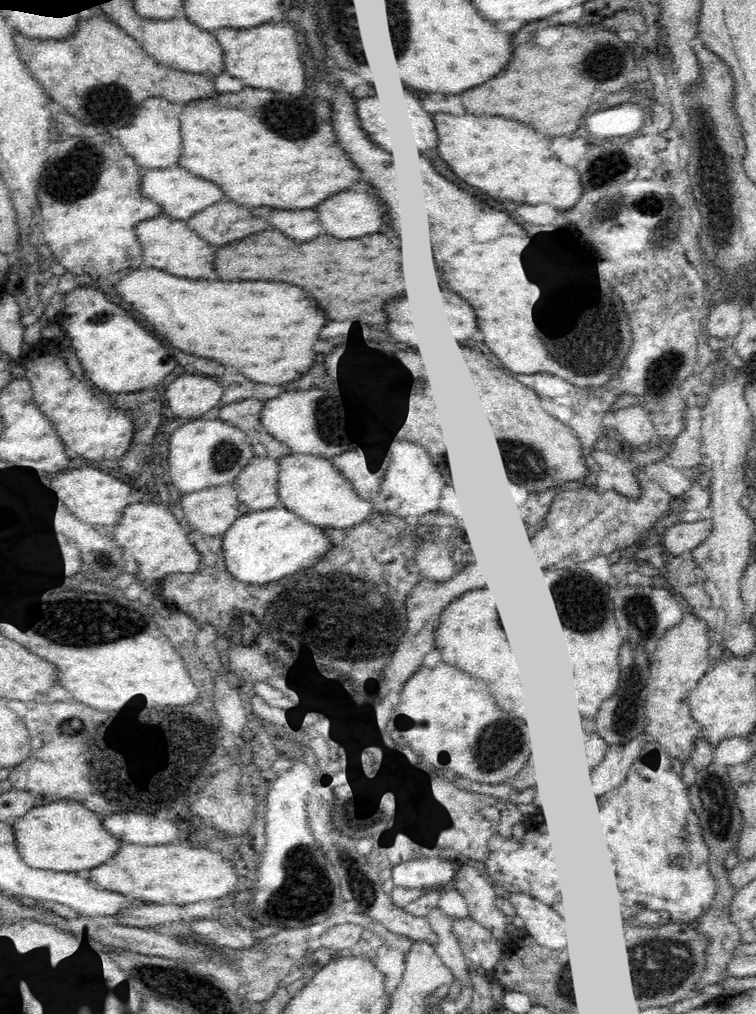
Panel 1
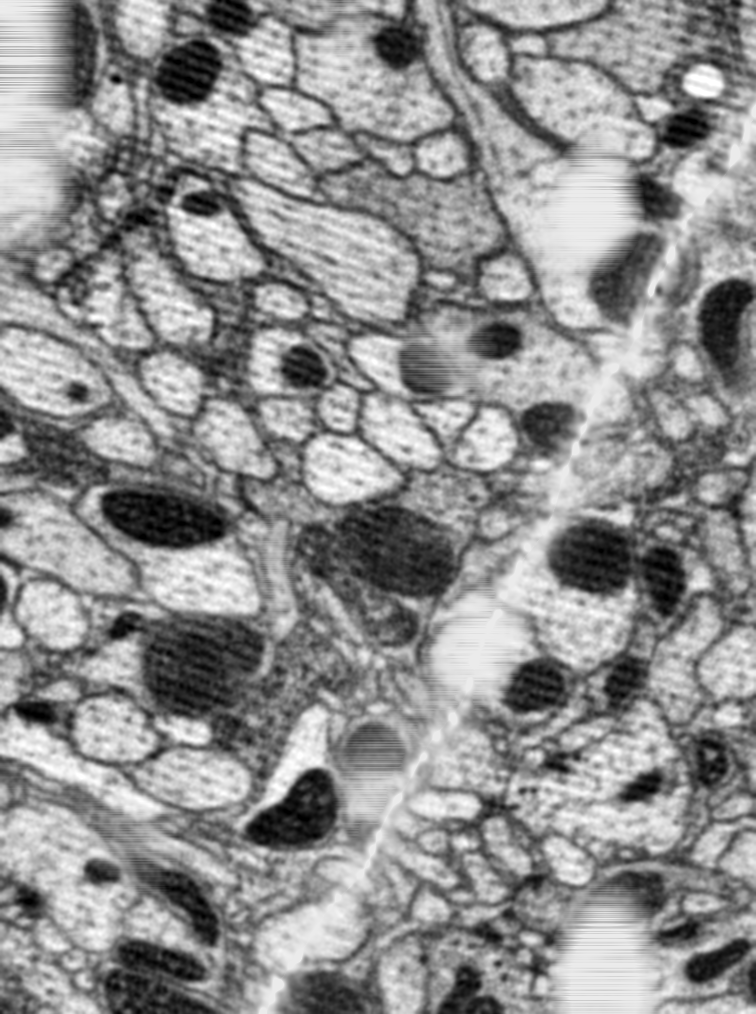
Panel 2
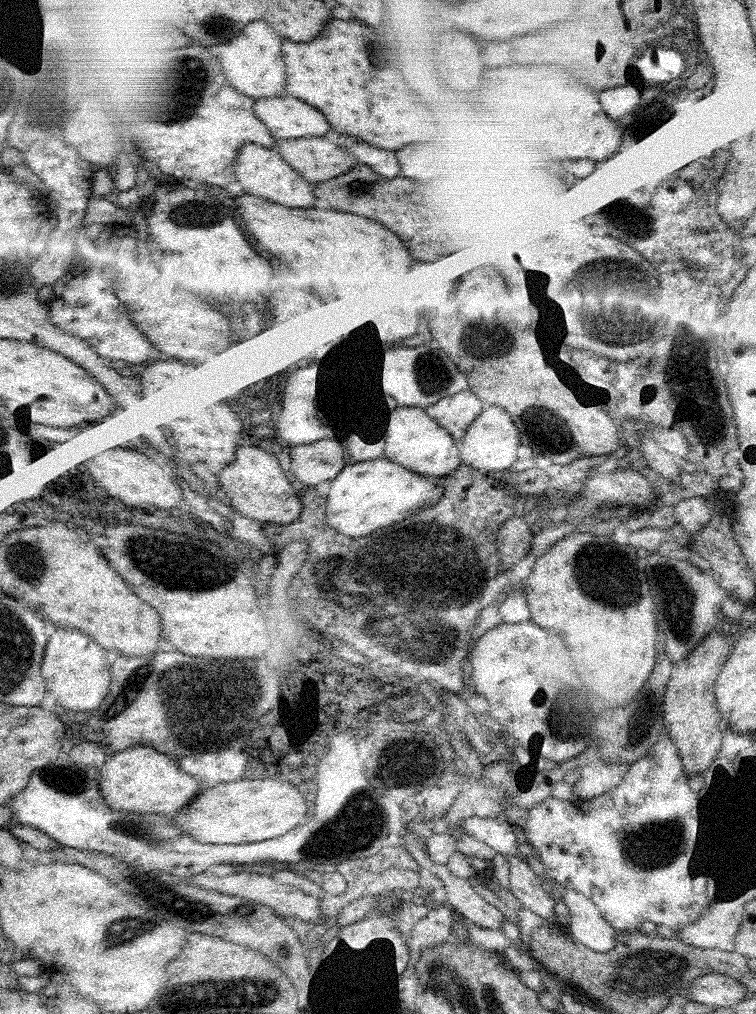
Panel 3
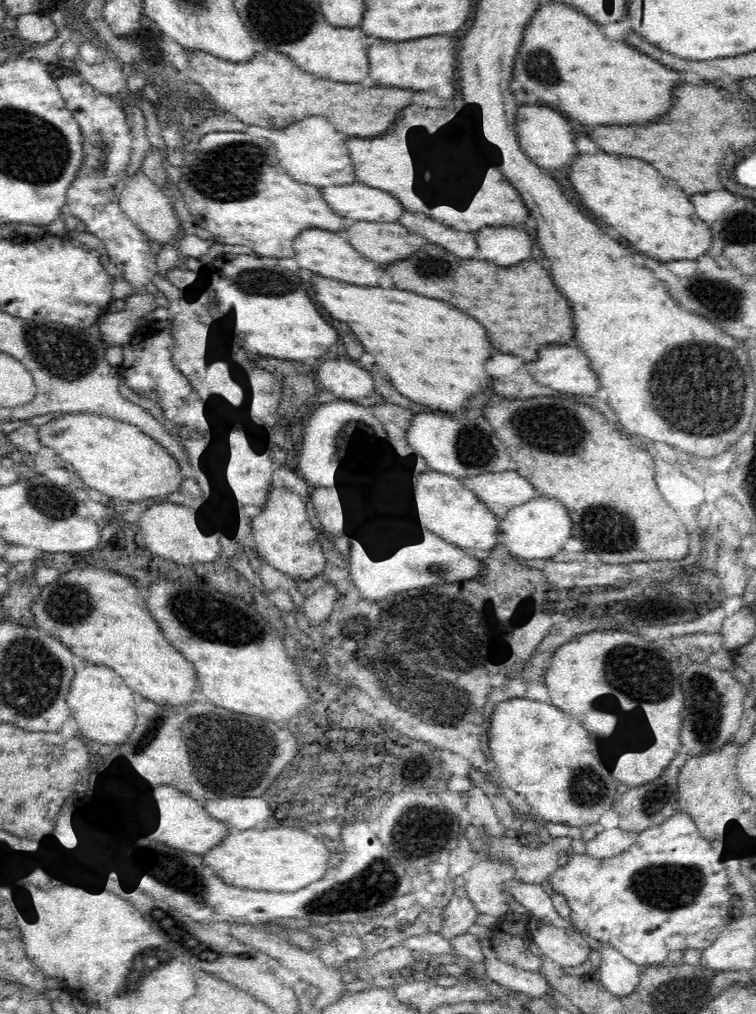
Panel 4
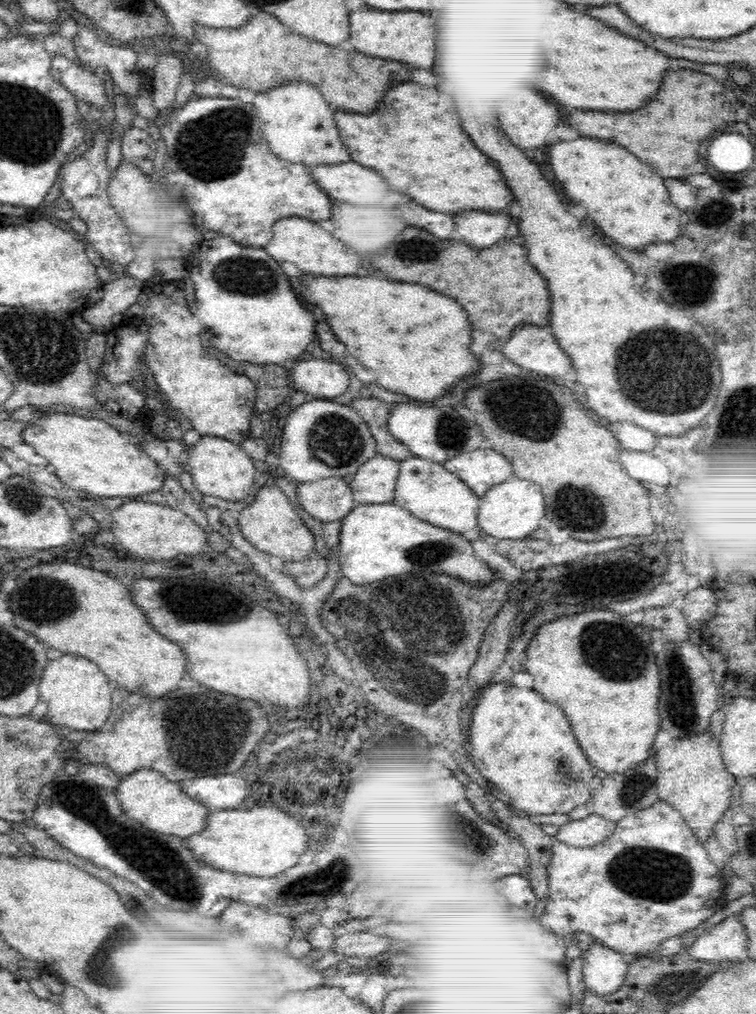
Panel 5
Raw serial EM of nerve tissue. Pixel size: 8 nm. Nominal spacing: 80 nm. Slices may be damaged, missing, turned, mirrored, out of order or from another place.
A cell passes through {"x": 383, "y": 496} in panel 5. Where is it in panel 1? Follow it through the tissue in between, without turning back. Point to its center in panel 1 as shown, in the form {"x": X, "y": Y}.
{"x": 257, "y": 484}

